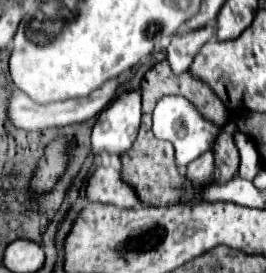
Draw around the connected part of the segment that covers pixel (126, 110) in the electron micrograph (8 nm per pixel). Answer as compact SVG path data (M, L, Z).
M122 92L106 110L100 112L92 130L94 154L110 152L120 156L136 140L140 128L140 92Z

